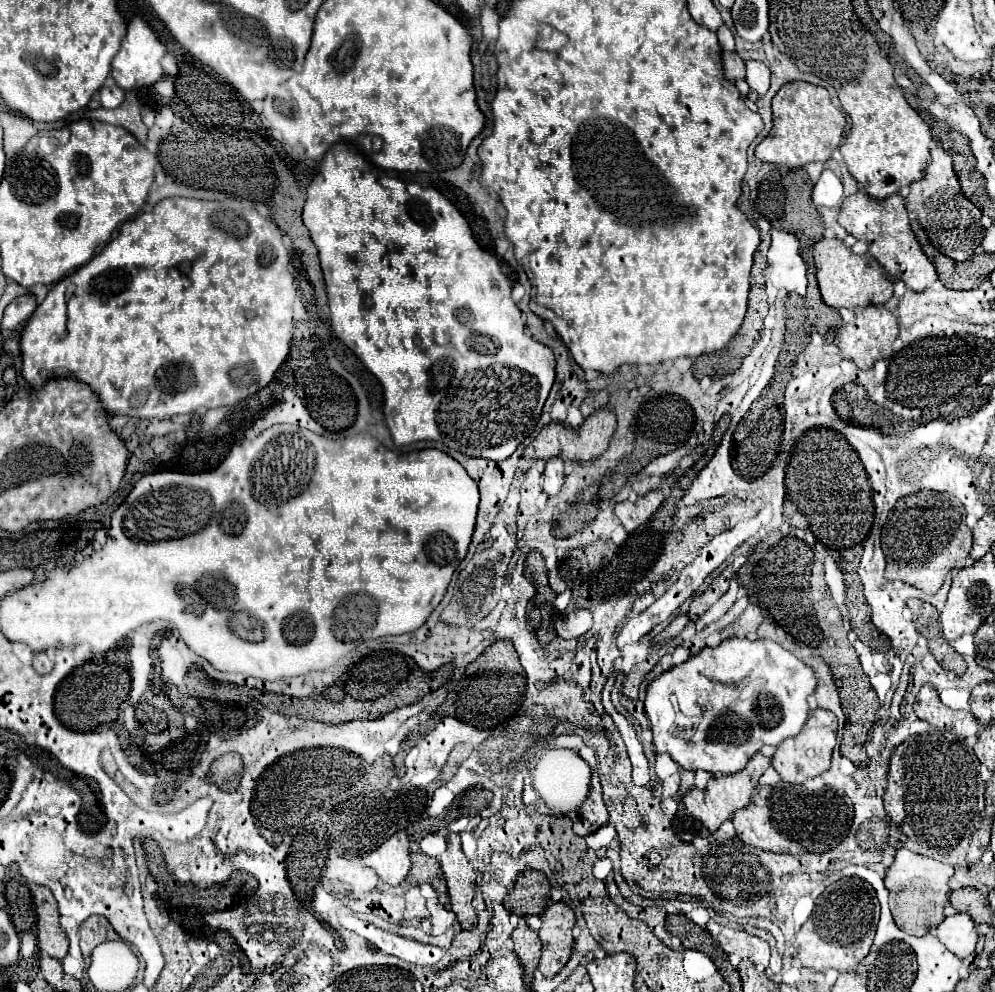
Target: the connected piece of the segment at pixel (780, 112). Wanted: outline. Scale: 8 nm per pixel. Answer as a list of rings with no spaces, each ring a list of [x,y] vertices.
[[[788,82],[772,98],[774,126],[770,134],[758,144],[756,158],[788,168],[802,168],[810,162],[826,162],[834,148],[838,148],[846,118],[830,102],[828,90],[808,82]]]

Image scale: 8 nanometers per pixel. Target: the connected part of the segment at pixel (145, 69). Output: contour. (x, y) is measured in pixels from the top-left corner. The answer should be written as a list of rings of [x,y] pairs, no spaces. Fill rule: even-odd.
[[[134,16],[128,22],[128,34],[122,40],[122,46],[118,54],[112,60],[112,78],[122,90],[140,90],[156,84],[162,78],[162,66],[160,60],[166,56],[166,46],[158,40],[156,32],[148,26],[148,22],[142,16]]]

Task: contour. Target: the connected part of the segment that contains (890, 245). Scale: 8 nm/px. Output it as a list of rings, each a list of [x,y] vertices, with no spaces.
[[[856,192],[842,202],[838,222],[856,240],[868,242],[870,254],[876,258],[876,262],[886,270],[886,274],[892,280],[894,278],[902,280],[914,292],[922,292],[938,280],[934,264],[924,256],[924,252],[910,228],[908,212],[904,208],[904,198],[900,194],[894,194],[886,200],[872,200],[864,192]]]

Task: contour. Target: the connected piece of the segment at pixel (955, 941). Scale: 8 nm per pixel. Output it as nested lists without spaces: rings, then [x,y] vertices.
[[[956,914],[952,918],[944,918],[940,926],[936,926],[936,936],[958,958],[974,954],[978,942],[976,926],[972,918],[968,918],[968,914]]]

